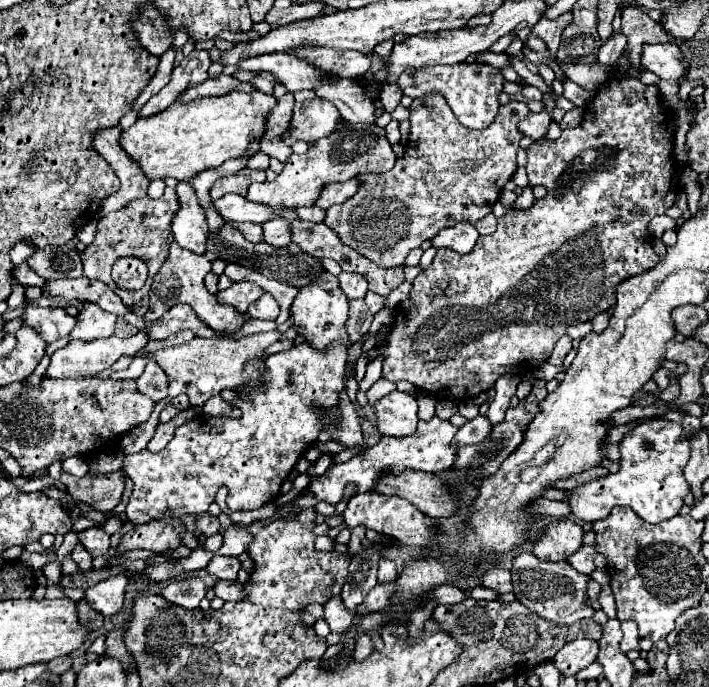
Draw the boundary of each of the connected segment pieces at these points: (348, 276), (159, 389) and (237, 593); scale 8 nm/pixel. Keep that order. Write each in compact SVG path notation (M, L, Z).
M341 273L339 281L341 281L343 293L349 299L365 297L365 293L367 293L367 279L363 279L363 275L359 275L359 273Z
M153 359L147 361L143 375L139 379L135 379L135 383L137 383L137 391L141 395L147 395L151 401L159 401L159 399L167 397L167 375L159 367L159 363Z
M217 581L215 587L213 587L213 593L215 597L221 597L223 601L239 601L243 597L243 591L241 591L241 583L239 581Z

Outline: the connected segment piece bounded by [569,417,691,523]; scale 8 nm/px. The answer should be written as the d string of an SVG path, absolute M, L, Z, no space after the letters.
M661 417L637 425L621 439L619 473L607 475L571 491L569 503L573 515L587 523L593 523L595 519L607 517L613 507L623 505L631 507L649 523L661 523L675 517L683 507L685 495L691 491L691 485L683 477L683 467L687 465L689 455L689 439L683 437L683 427L679 423Z

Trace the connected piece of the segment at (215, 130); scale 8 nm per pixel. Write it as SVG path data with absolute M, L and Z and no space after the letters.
M231 91L219 97L197 97L191 103L173 103L159 115L139 117L133 127L121 133L121 147L141 165L143 173L151 181L163 179L163 177L175 177L179 181L187 181L199 171L219 167L223 161L233 157L243 157L249 151L251 137L261 141L265 133L265 121L269 113L275 109L275 105L277 105L277 99L263 91L253 91L253 93Z

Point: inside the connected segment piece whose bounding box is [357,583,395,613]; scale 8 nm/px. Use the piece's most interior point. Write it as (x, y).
(377, 599)

